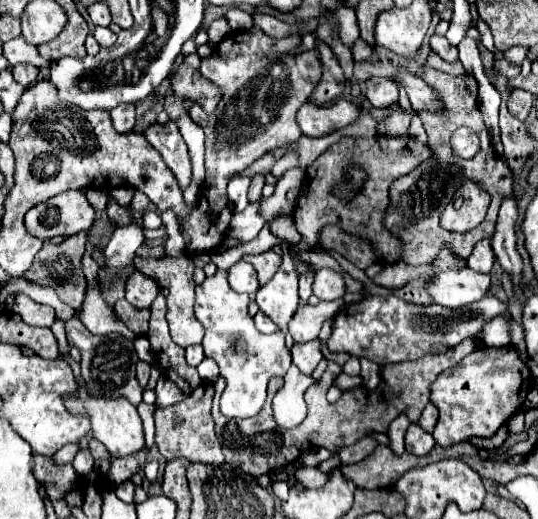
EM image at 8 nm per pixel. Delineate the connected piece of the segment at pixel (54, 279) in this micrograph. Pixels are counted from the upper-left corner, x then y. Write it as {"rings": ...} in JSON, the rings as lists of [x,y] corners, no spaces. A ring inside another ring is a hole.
{"rings":[[[78,234],[72,238],[66,238],[60,244],[54,242],[44,242],[40,252],[34,258],[32,268],[26,272],[26,278],[38,284],[46,284],[46,286],[54,286],[60,300],[64,300],[68,306],[72,306],[74,310],[78,310],[84,302],[84,290],[86,290],[86,278],[82,272],[82,254],[86,250],[86,234]]]}

